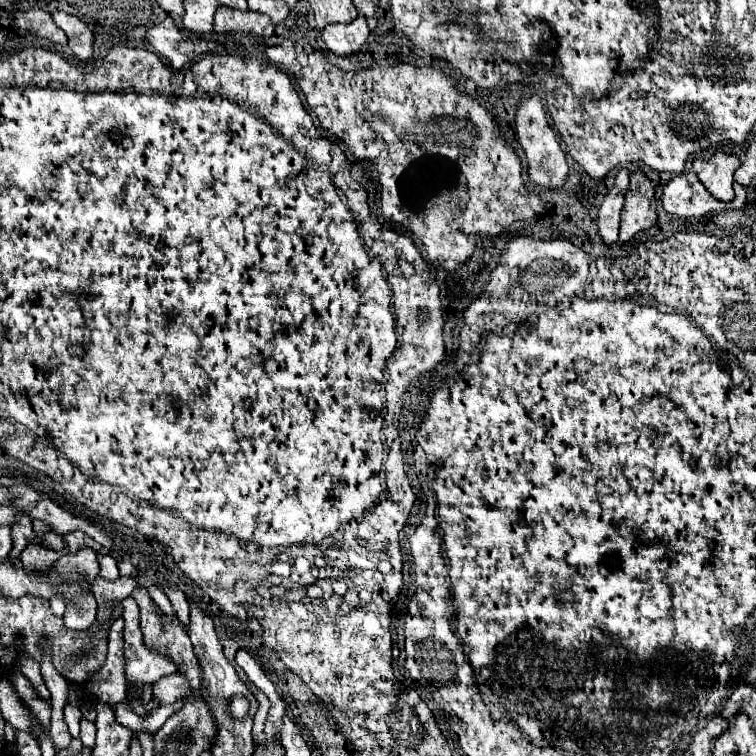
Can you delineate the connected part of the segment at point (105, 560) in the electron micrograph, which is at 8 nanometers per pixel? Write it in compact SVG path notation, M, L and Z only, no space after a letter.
M97 553L97 561L99 561L99 567L101 567L101 577L103 577L103 579L111 581L111 579L117 577L117 573L113 573L113 571L117 571L117 561L115 561L111 555L101 555L101 553Z

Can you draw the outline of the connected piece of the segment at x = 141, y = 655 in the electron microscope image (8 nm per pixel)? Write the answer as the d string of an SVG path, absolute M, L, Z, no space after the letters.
M129 597L123 605L123 657L125 657L125 679L127 689L133 693L141 693L147 683L153 679L161 679L163 675L175 673L175 663L163 655L155 655L143 643L141 627L139 627L139 609Z

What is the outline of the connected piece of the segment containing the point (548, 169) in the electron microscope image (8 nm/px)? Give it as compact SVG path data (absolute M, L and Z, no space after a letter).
M531 95L519 105L519 109L515 113L515 131L517 131L517 139L523 147L523 151L527 155L529 179L539 187L549 187L549 189L563 185L567 171L569 171L567 161L565 161L565 155L559 147L559 141L557 141L553 129L547 123L547 115L545 115L539 95Z

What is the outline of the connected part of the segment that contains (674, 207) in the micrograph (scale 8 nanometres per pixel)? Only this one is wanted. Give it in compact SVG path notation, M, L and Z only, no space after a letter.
M693 171L681 173L673 177L663 191L661 203L667 213L679 215L679 217L701 217L711 211L725 211L725 209L743 209L745 205L745 187L739 185L739 195L731 203L717 201L703 183L699 183L699 177Z

